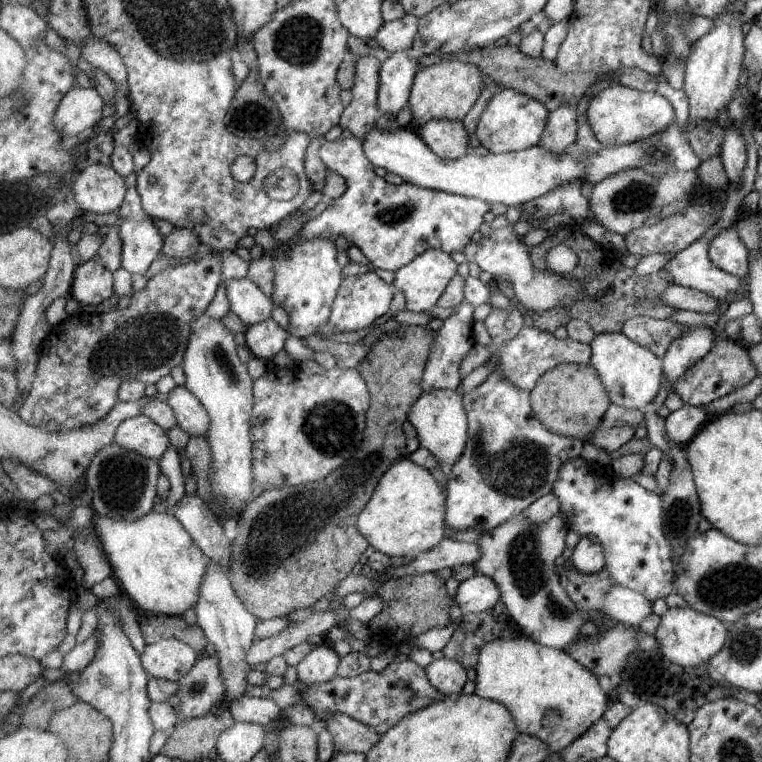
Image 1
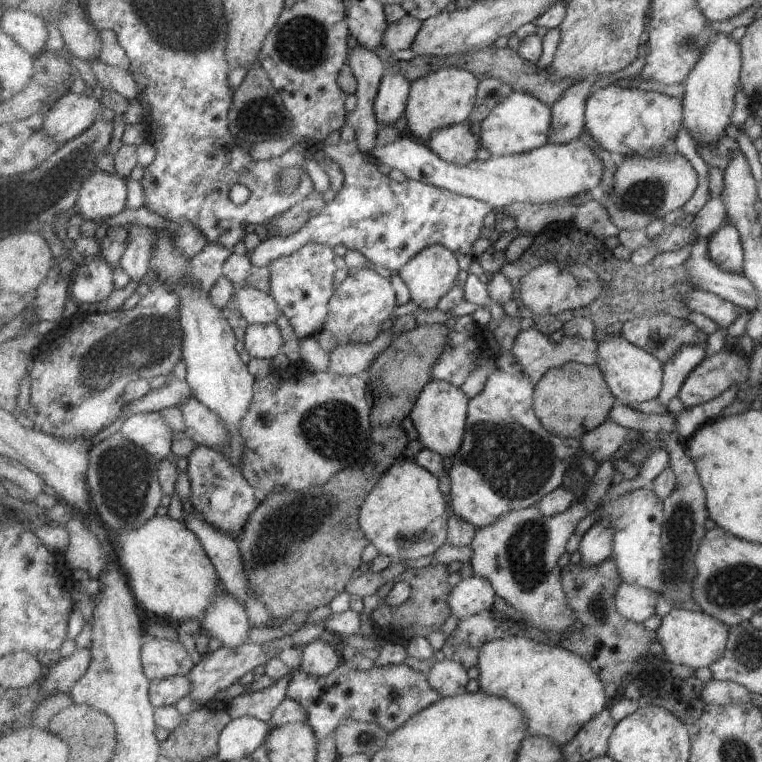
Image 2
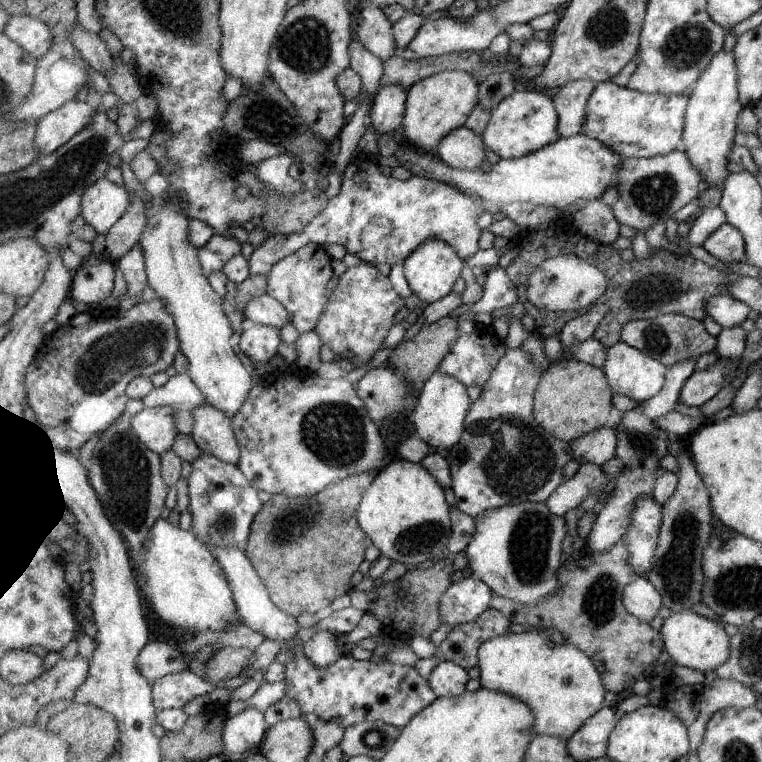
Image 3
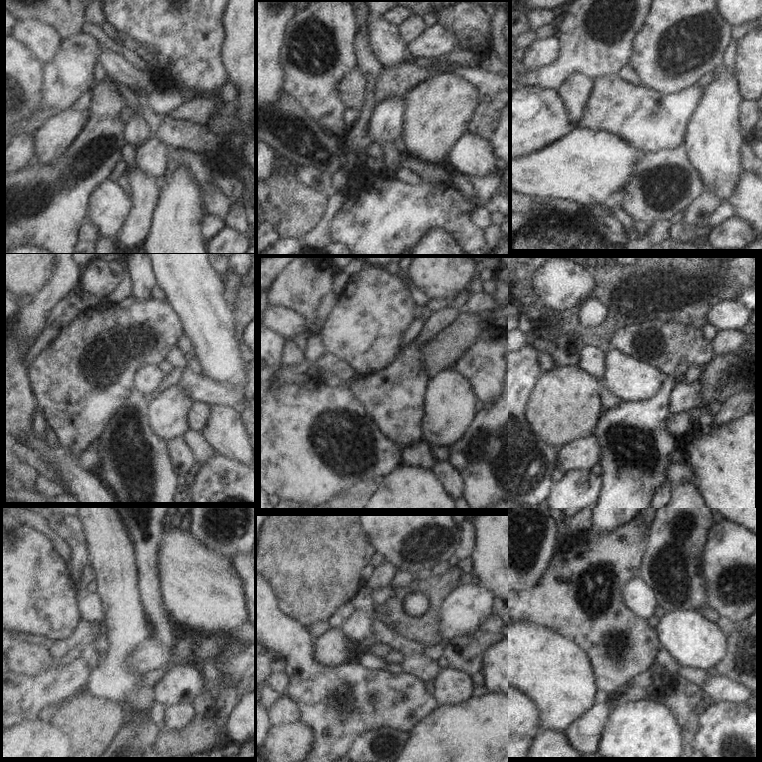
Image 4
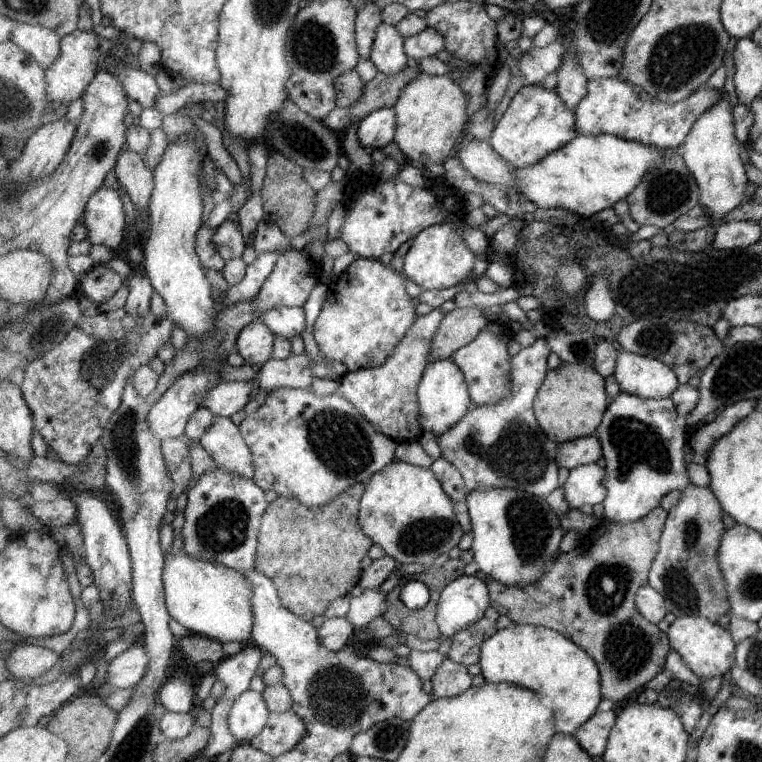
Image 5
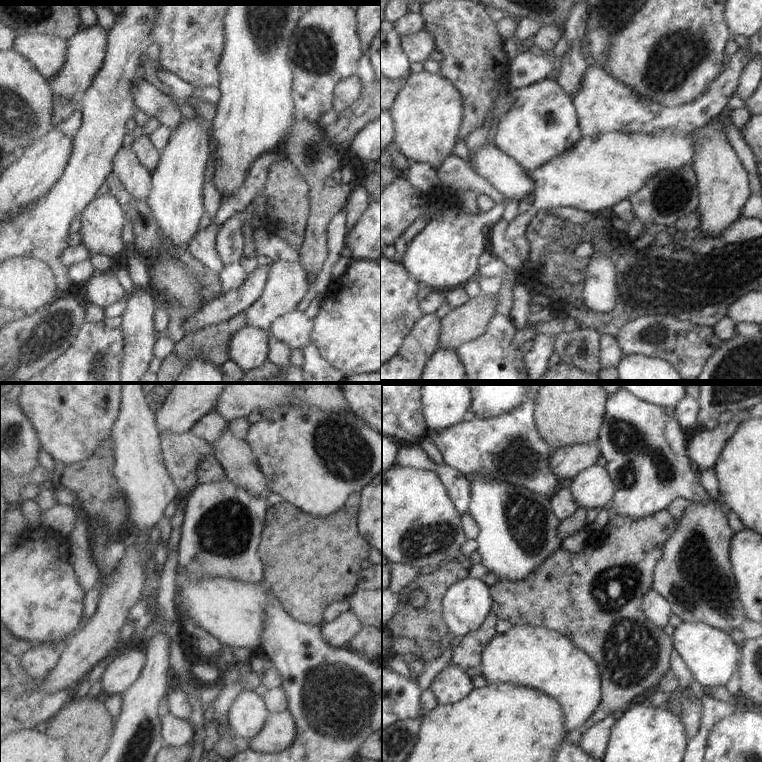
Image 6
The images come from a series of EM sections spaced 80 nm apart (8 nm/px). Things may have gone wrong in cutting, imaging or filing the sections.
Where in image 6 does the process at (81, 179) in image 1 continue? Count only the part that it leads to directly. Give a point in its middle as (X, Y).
(103, 222)

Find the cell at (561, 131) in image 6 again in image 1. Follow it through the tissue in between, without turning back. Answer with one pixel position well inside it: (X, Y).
(513, 122)

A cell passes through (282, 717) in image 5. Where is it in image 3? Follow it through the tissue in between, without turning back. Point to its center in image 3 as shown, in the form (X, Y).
(289, 744)

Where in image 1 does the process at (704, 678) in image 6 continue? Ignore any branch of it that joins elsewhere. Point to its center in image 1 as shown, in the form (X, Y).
(688, 637)

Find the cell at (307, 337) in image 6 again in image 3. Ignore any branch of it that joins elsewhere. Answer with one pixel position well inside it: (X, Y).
(265, 310)

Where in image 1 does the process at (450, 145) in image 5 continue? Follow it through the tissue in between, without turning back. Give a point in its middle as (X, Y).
(449, 90)

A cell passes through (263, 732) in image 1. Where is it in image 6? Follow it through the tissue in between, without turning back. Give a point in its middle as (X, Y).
(249, 714)

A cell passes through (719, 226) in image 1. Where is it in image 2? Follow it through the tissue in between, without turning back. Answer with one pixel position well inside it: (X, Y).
(740, 289)

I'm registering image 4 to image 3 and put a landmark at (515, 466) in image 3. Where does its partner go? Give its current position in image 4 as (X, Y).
(508, 470)

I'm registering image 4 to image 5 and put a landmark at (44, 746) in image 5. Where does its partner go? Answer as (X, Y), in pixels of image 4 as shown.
(47, 740)

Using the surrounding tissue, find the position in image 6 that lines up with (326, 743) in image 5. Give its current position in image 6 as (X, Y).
(326, 746)

